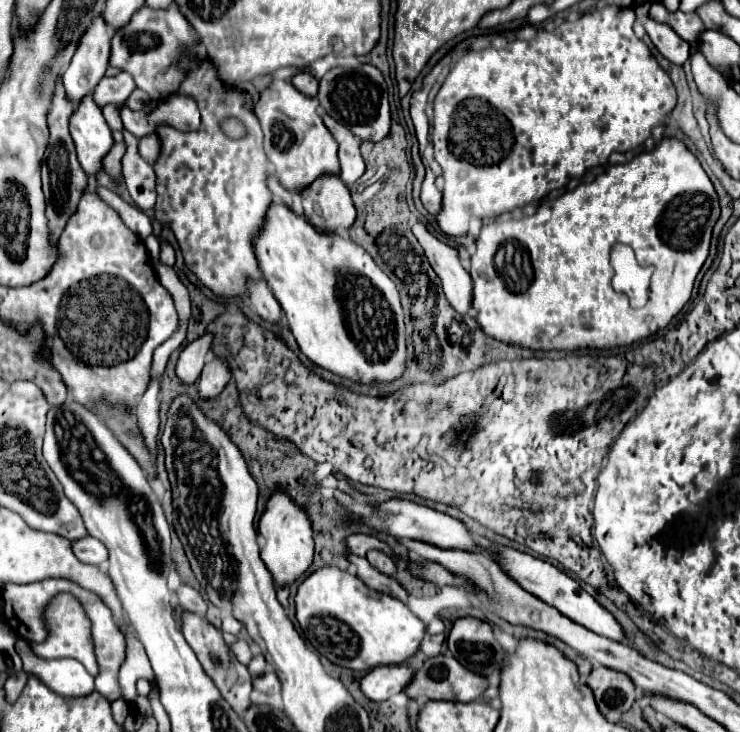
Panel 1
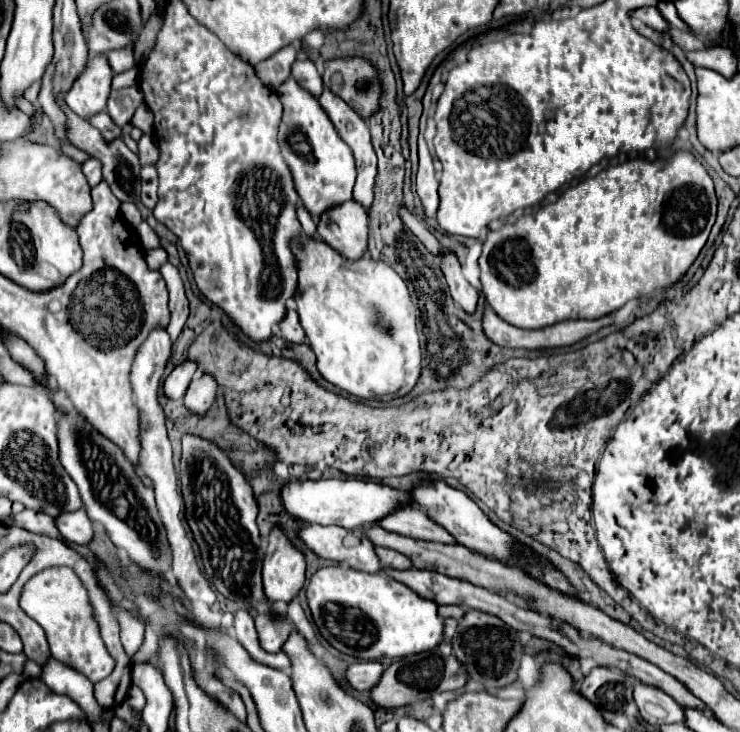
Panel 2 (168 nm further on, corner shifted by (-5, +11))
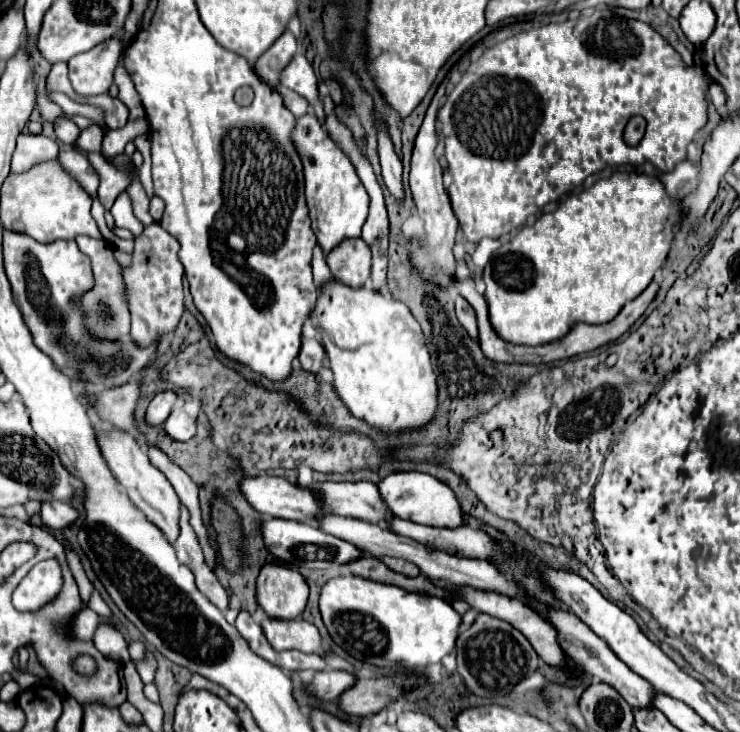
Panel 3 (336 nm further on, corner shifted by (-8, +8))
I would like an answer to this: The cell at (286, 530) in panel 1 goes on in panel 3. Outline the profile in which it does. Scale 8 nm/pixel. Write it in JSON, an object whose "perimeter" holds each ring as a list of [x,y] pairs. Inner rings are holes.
{"perimeter":[[[268,563],[260,569],[256,601],[270,619],[296,619],[308,601],[308,585],[298,571]]]}

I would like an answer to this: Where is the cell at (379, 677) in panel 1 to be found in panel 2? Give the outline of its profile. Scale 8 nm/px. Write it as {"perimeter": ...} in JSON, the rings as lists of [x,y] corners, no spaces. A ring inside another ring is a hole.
{"perimeter":[[[377,660],[375,662],[357,662],[347,668],[347,678],[355,690],[369,692],[369,688],[373,688],[373,684],[377,684],[377,680],[381,680],[383,670],[385,670],[385,664],[381,664]]]}

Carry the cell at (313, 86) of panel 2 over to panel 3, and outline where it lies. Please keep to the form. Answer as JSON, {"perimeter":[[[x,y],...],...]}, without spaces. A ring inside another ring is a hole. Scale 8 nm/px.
{"perimeter":[[[296,53],[292,57],[292,63],[288,63],[288,67],[284,67],[284,71],[280,73],[280,83],[284,87],[296,91],[304,99],[308,99],[308,103],[316,111],[318,121],[324,125],[324,109],[322,109],[318,89],[316,89],[316,75],[314,75],[312,65],[308,63],[308,59],[304,55]]]}

